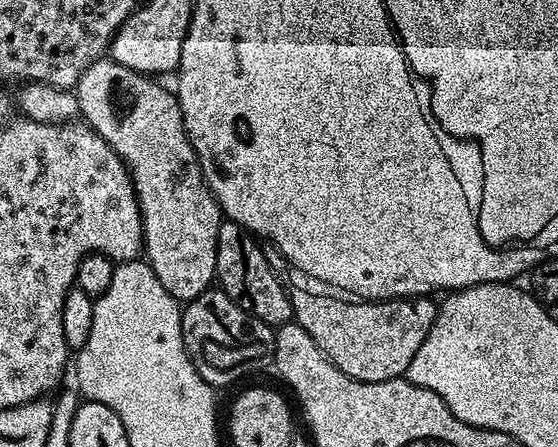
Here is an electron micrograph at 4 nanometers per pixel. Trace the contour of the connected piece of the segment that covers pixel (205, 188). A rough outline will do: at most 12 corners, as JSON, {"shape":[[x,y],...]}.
{"shape":[[100,59],[79,117],[131,173],[147,264],[186,303],[225,218],[178,96]]}

